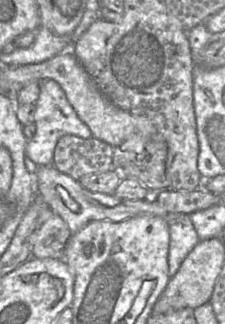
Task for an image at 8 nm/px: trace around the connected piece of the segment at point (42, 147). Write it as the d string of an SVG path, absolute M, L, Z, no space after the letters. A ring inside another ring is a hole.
M51 79L40 81L40 94L35 103L36 110L33 123L36 133L27 142L26 156L38 165L52 165L53 154L58 140L64 135L76 135L91 138L90 128L78 117L60 85Z

